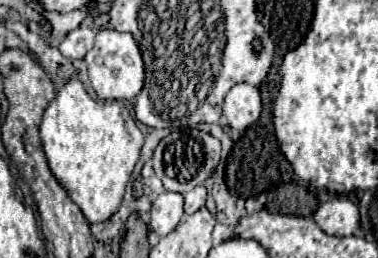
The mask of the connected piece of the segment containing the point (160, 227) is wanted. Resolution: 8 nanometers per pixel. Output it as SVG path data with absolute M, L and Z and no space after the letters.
M165 191L153 201L151 223L149 225L157 235L163 237L163 235L171 233L177 227L181 215L183 215L183 197L181 197L181 193Z

